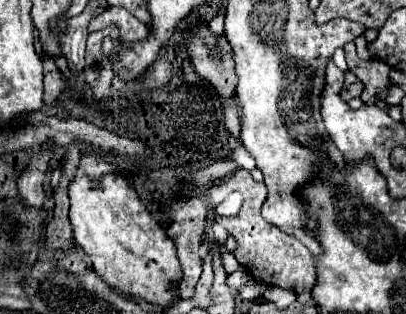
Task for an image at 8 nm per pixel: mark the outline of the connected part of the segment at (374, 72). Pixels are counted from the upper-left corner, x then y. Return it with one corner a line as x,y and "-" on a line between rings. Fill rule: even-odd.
374,61
374,63
376,65
362,67
362,79
368,81
366,89
362,93
364,105
374,105
376,97
382,97
382,91
388,91
388,87
390,87
390,77
388,77
390,67
382,61

